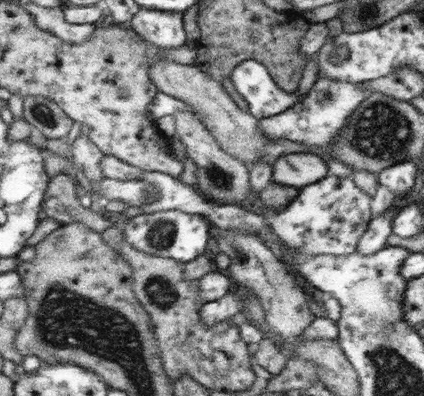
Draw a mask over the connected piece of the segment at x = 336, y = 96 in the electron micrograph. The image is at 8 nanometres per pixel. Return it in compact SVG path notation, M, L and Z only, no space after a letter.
M319 77L303 96L301 103L285 109L285 112L279 113L277 116L257 120L257 127L273 143L277 139L285 139L301 143L301 145L307 146L309 150L319 150L321 147L327 150L327 146L333 144L331 140L347 124L349 116L355 111L355 107L366 97L361 82L341 82L327 79L327 77Z

